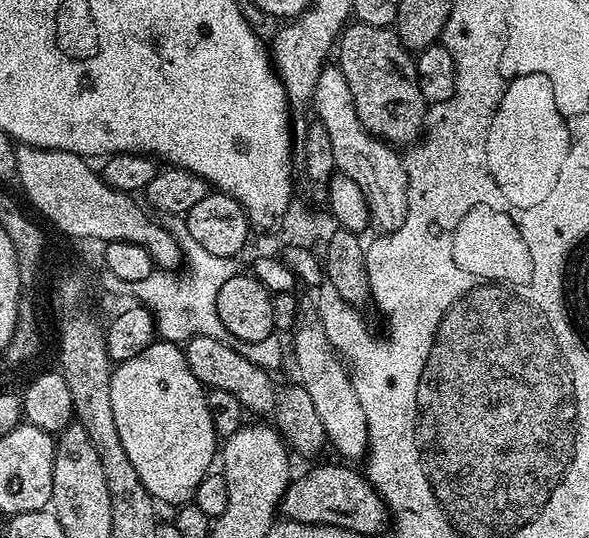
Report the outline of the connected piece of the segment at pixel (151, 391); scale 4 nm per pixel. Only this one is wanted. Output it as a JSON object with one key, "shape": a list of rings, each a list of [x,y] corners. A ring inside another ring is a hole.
{"shape":[[[155,340],[148,348],[144,348],[144,352],[132,356],[132,360],[124,360],[113,367],[110,387],[112,388],[112,416],[116,416],[116,428],[120,431],[120,440],[124,443],[124,452],[128,452],[128,460],[132,460],[132,468],[136,468],[144,488],[148,488],[150,495],[159,503],[171,502],[171,507],[174,508],[189,503],[193,499],[200,480],[204,480],[204,476],[211,473],[213,466],[210,465],[213,462],[215,465],[216,451],[219,449],[220,442],[212,428],[212,416],[208,412],[208,404],[206,403],[207,391],[202,382],[196,380],[196,376],[192,376],[192,368],[188,368],[185,349],[176,342]]]}

